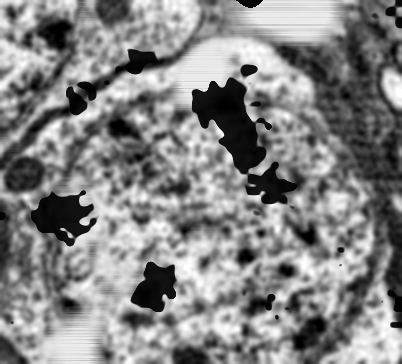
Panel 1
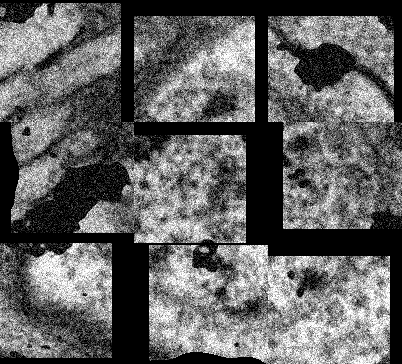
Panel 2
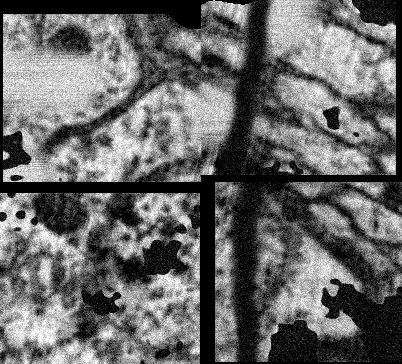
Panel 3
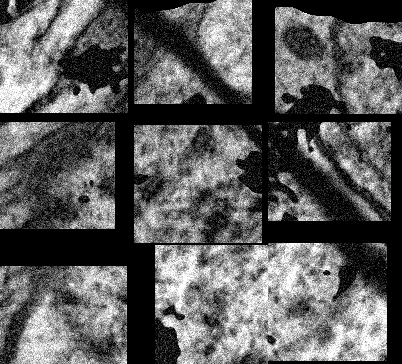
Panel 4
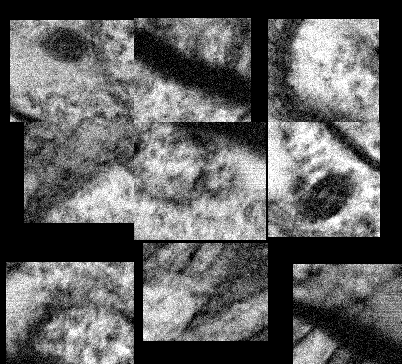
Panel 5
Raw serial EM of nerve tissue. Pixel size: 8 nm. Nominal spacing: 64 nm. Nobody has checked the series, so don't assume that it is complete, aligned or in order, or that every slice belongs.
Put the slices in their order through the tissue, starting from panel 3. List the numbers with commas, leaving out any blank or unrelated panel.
3, 5, 2, 4, 1

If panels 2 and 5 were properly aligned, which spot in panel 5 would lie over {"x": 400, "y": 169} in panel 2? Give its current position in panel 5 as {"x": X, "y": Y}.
{"x": 191, "y": 24}

